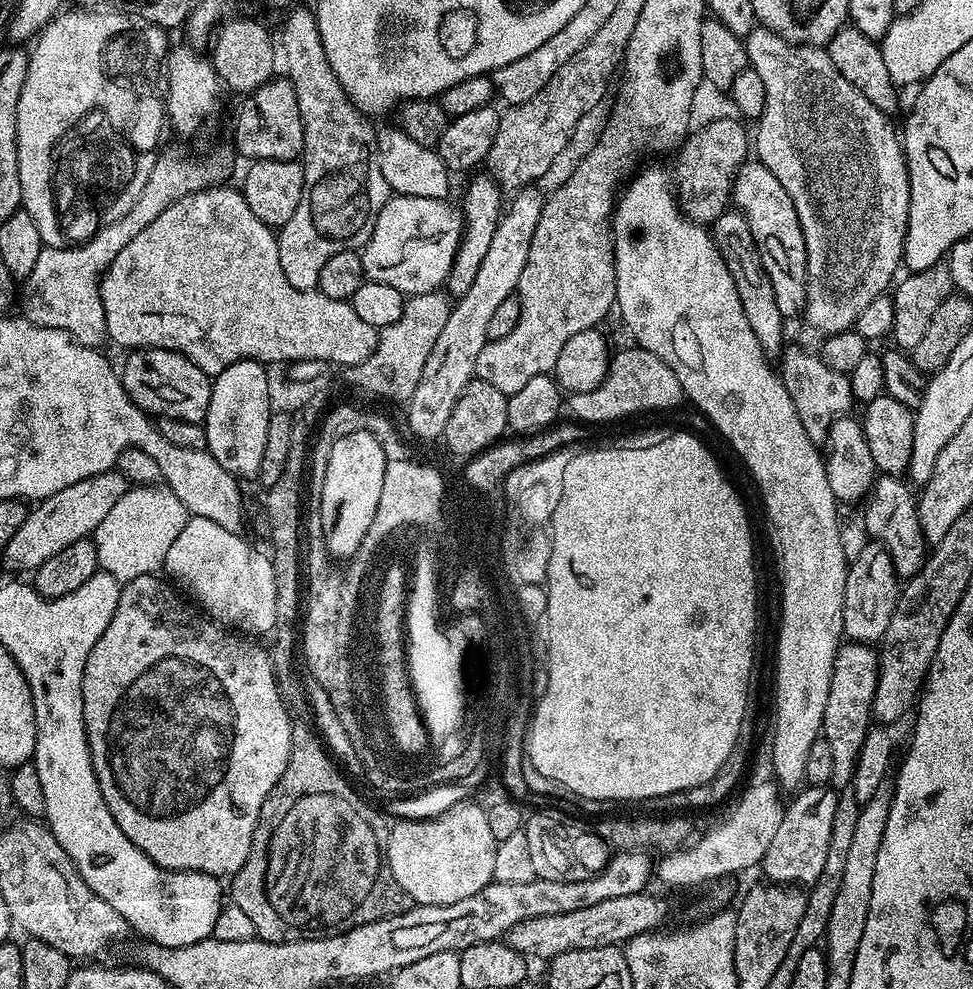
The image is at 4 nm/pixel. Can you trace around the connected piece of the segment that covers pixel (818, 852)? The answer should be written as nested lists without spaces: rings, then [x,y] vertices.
[[[814,784],[804,786],[795,793],[792,801],[787,801],[784,817],[771,839],[763,858],[763,879],[774,884],[787,884],[789,886],[811,886],[822,874],[822,865],[826,863],[826,850],[830,850],[830,830],[834,823],[834,810],[836,809],[837,789],[828,784]]]

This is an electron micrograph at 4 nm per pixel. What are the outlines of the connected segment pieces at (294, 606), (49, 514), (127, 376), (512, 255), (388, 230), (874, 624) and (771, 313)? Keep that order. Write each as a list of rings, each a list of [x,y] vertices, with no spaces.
[[[279,580],[276,584],[276,645],[271,645],[270,655],[272,669],[276,671],[276,682],[280,685],[280,694],[292,715],[292,749],[282,778],[274,786],[274,790],[270,790],[262,806],[250,854],[242,870],[238,870],[230,880],[231,903],[241,907],[243,913],[254,922],[254,930],[259,939],[275,944],[291,940],[313,940],[319,936],[344,932],[344,920],[348,920],[348,912],[352,912],[352,908],[356,908],[356,904],[364,900],[364,892],[372,888],[372,876],[376,876],[376,864],[380,864],[380,855],[388,847],[390,831],[384,812],[367,799],[364,801],[348,785],[349,777],[338,767],[313,721],[309,719],[310,705],[306,692],[300,689],[296,672],[292,669],[292,647],[295,644],[297,647],[298,644],[300,606],[302,608],[302,580],[294,580],[292,584]]]
[[[113,470],[84,478],[82,482],[74,482],[74,486],[66,486],[66,490],[58,490],[58,494],[50,494],[45,500],[39,501],[29,511],[26,522],[18,526],[14,538],[6,542],[2,550],[5,566],[12,572],[31,574],[38,566],[42,566],[42,562],[46,562],[46,558],[54,558],[58,550],[66,550],[66,546],[91,537],[102,518],[110,514],[118,498],[122,498],[129,487],[123,472]]]
[[[142,348],[127,353],[128,361],[122,367],[122,379],[126,394],[149,417],[166,420],[185,420],[195,424],[203,424],[212,393],[212,380],[192,360],[188,360],[180,352],[172,352],[169,348]]]
[[[529,186],[519,189],[513,195],[516,197],[510,200],[510,207],[500,217],[498,230],[490,242],[490,251],[482,261],[474,283],[464,296],[452,304],[452,313],[450,318],[446,318],[446,327],[442,329],[442,334],[438,334],[434,350],[430,350],[430,358],[422,368],[422,378],[418,378],[418,386],[414,386],[414,394],[406,402],[408,428],[420,440],[439,441],[443,437],[446,422],[450,422],[450,414],[458,398],[475,377],[478,354],[482,354],[482,346],[489,342],[486,330],[490,326],[490,318],[498,311],[498,306],[519,289],[522,270],[526,270],[530,258],[534,228],[538,226],[546,199],[545,193],[540,193],[538,189]]]
[[[399,194],[389,198],[386,206],[382,206],[382,214],[378,214],[378,222],[374,222],[370,242],[366,242],[360,252],[365,277],[374,282],[386,282],[386,286],[394,286],[394,290],[403,292],[405,297],[437,291],[448,279],[450,266],[460,246],[460,236],[464,233],[464,213],[450,201],[448,198],[439,200]]]
[[[870,542],[859,558],[849,565],[846,594],[843,600],[844,636],[855,643],[874,644],[881,641],[899,600],[900,579],[893,570],[888,552],[880,544]]]
[[[726,210],[710,225],[712,241],[726,262],[726,270],[730,270],[730,278],[734,278],[734,286],[738,286],[738,298],[742,301],[742,310],[750,321],[750,328],[758,337],[762,350],[770,358],[776,358],[786,347],[784,341],[784,323],[786,317],[778,310],[778,298],[774,298],[774,286],[764,269],[760,257],[760,249],[754,234],[750,234],[750,222],[739,210]]]

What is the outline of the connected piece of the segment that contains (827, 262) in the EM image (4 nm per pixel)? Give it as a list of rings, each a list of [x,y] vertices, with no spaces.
[[[757,26],[752,29],[752,32],[744,40],[744,48],[748,52],[748,63],[758,74],[758,78],[764,87],[764,112],[760,115],[758,123],[754,128],[754,152],[758,155],[759,163],[766,166],[766,170],[770,170],[770,174],[774,174],[774,178],[778,178],[778,182],[782,182],[786,194],[790,194],[790,202],[794,202],[794,210],[798,210],[798,222],[802,226],[802,238],[806,238],[806,258],[808,259],[808,293],[806,294],[806,302],[804,303],[804,310],[802,319],[813,328],[814,331],[820,332],[824,336],[833,336],[839,332],[849,331],[855,325],[858,314],[862,314],[862,310],[866,310],[866,306],[870,302],[874,302],[874,298],[885,295],[889,291],[888,283],[892,280],[892,275],[896,272],[896,267],[901,267],[904,259],[904,239],[908,233],[908,207],[910,206],[910,182],[908,181],[908,163],[904,157],[904,146],[901,137],[898,135],[898,128],[891,124],[889,117],[882,110],[878,110],[878,106],[874,106],[874,102],[870,102],[870,98],[866,98],[866,94],[862,94],[854,86],[850,86],[850,82],[846,82],[846,78],[842,78],[842,74],[838,74],[838,66],[834,66],[834,62],[828,57],[827,51],[823,47],[813,46],[810,44],[792,44],[788,40],[782,39],[778,34],[771,32],[769,28]]]

